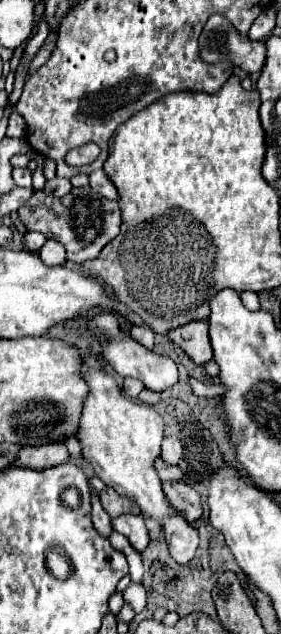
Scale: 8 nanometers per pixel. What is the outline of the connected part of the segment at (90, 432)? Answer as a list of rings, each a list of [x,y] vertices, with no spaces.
[[[83,367],[83,377],[89,383],[89,397],[83,405],[81,423],[77,439],[83,449],[83,457],[91,461],[95,475],[117,493],[135,501],[143,515],[159,521],[165,533],[169,555],[177,563],[189,563],[197,551],[199,535],[197,529],[187,523],[183,513],[175,509],[161,489],[159,475],[155,471],[155,459],[161,453],[163,439],[163,419],[161,415],[145,403],[135,403],[121,393],[115,379],[103,369]]]

